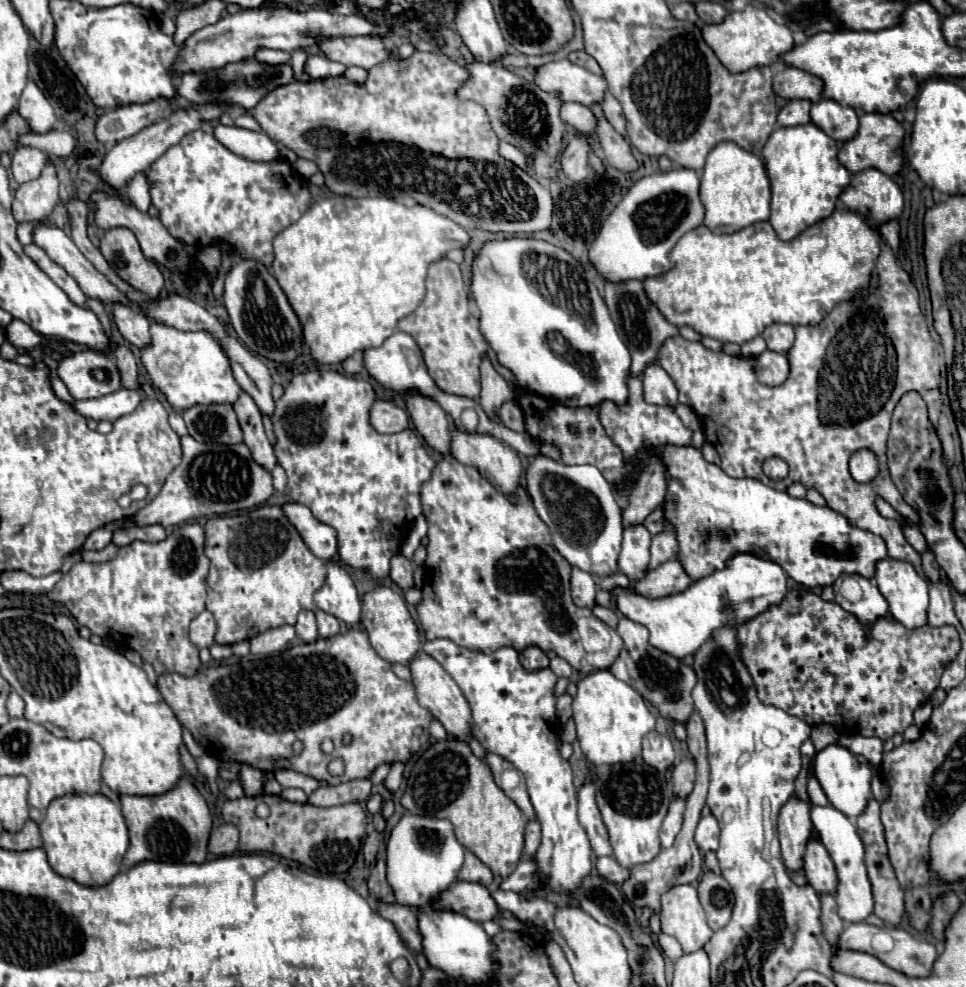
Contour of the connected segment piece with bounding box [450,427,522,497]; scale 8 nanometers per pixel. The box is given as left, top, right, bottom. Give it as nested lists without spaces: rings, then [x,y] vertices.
[[[452,427],[452,431],[450,431],[450,453],[464,465],[476,465],[480,469],[480,473],[492,485],[496,485],[502,493],[506,493],[510,497],[512,497],[512,491],[516,489],[516,485],[520,483],[522,463],[518,459],[518,453],[512,451],[510,447],[506,447],[502,441],[498,441],[492,435],[486,435],[486,433],[466,433],[466,431],[460,431],[460,429]]]

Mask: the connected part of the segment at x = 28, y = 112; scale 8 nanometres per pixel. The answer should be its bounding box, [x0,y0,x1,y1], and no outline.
[18,79,56,135]

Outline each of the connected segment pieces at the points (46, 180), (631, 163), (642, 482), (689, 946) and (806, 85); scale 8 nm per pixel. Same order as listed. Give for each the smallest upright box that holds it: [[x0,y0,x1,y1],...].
[[12,161,58,223],[590,103,638,171],[624,455,666,527],[662,885,712,953],[774,67,824,103]]

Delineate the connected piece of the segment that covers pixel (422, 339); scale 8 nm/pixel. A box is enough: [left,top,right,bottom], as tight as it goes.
[398,259,488,399]

